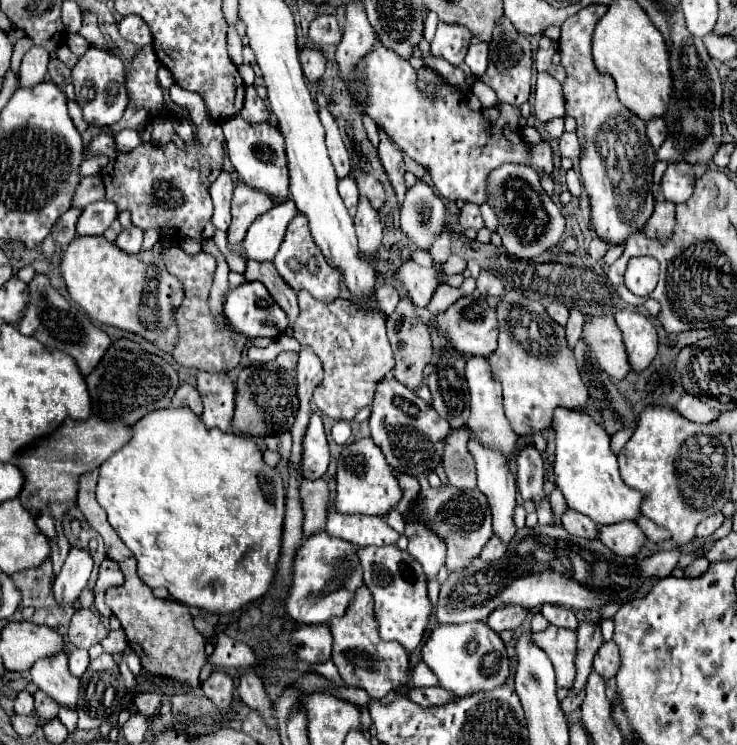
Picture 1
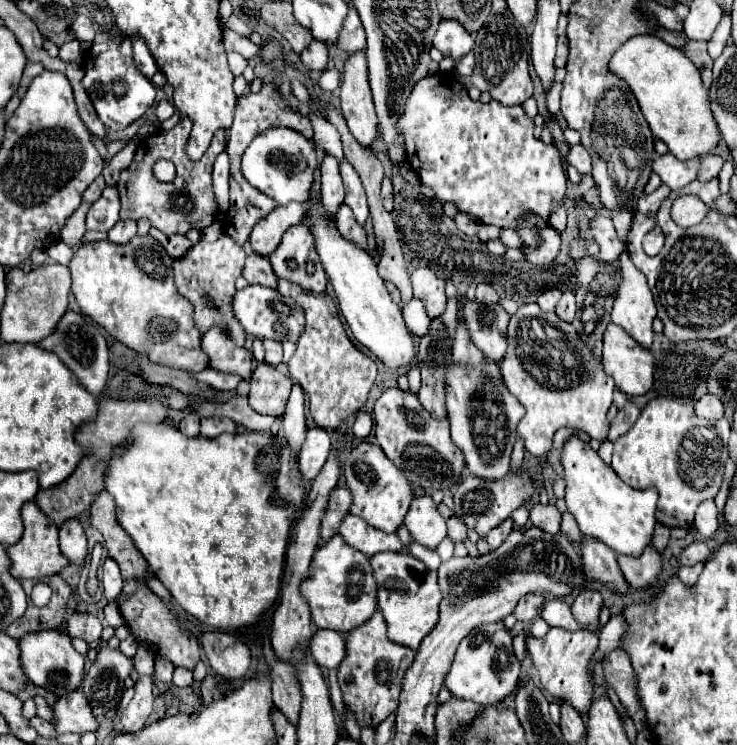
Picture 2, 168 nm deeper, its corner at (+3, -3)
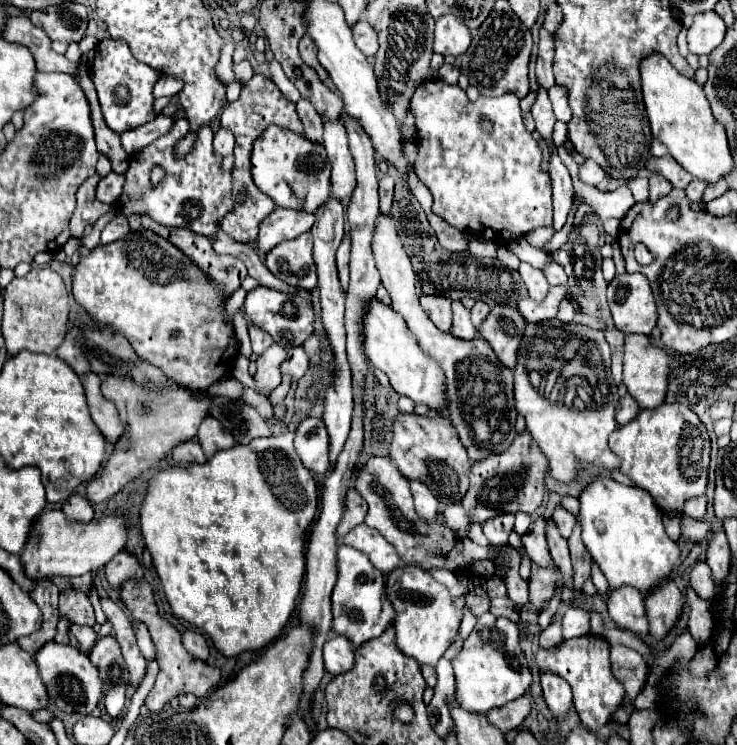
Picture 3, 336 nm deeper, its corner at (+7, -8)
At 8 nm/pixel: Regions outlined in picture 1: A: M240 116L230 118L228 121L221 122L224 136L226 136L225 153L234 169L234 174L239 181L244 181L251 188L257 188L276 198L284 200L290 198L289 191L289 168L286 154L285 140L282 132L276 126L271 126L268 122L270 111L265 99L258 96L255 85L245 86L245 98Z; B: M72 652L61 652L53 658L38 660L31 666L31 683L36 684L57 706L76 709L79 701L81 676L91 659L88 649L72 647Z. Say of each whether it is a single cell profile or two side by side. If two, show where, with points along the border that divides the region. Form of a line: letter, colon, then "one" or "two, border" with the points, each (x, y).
A: two, border (239, 116), (250, 122), (265, 122)
B: two, border (67, 653), (68, 669), (80, 678)

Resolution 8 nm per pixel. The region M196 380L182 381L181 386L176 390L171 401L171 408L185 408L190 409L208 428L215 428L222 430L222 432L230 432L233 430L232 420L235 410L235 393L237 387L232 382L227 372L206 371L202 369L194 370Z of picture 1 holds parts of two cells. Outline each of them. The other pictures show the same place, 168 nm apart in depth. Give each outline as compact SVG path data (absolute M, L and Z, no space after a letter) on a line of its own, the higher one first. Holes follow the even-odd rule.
M202 369L194 370L196 380L193 379L198 393L202 397L203 411L199 418L208 428L215 428L222 430L222 432L230 432L233 430L232 420L235 410L235 393L237 387L232 382L227 372L206 371Z
M182 381L181 386L172 398L171 408L190 409L197 417L201 416L203 411L202 397L198 393L194 382L190 381L190 384L186 384L186 381Z

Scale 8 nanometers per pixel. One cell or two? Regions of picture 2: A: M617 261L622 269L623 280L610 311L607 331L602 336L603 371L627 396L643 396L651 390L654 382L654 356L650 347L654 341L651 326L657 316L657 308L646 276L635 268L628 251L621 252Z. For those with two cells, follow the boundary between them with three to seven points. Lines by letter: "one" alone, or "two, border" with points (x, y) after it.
A: two, border (609, 321), (620, 326), (638, 344), (649, 348)

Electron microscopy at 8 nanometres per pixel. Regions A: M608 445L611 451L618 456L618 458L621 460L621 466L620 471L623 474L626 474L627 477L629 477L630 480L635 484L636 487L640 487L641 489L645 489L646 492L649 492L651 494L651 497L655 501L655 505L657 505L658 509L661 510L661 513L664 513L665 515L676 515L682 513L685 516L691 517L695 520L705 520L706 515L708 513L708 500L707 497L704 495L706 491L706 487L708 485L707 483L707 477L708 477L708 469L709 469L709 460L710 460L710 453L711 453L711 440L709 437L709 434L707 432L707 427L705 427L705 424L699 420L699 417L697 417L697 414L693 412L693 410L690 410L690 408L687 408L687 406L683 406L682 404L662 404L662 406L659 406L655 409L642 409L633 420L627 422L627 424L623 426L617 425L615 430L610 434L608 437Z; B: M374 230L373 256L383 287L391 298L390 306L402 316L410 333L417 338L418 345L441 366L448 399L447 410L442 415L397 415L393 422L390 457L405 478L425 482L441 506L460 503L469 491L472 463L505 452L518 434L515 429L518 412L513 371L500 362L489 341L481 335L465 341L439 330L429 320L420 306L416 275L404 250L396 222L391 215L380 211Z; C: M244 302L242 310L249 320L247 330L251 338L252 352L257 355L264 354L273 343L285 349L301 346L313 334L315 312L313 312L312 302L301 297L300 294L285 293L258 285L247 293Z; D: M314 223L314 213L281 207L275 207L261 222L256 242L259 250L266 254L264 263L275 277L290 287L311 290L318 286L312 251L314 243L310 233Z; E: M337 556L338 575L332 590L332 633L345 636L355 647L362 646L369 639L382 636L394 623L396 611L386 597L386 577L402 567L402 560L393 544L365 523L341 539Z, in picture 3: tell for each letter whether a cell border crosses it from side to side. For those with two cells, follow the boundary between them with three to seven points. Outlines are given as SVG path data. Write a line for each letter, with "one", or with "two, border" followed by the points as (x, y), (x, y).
A: two, border (703, 495), (690, 497), (684, 503), (682, 512)
B: two, border (443, 414), (448, 417), (460, 443), (472, 462)
C: two, border (249, 323), (252, 322), (262, 328), (274, 342)
D: two, border (309, 232), (305, 231), (292, 239), (283, 240), (265, 253)
E: two, border (341, 543), (353, 545), (363, 552), (386, 576)

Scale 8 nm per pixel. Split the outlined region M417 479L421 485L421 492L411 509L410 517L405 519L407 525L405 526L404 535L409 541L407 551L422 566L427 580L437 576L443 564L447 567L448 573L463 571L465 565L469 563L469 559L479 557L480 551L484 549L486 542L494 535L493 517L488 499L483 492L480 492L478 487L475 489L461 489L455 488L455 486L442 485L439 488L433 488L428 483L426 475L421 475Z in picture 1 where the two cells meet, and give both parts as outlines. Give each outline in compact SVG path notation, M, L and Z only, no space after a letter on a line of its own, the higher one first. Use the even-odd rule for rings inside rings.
M421 475L417 479L421 485L421 492L405 523L422 522L443 537L447 547L445 560L447 572L463 571L469 559L479 557L486 542L494 535L493 517L488 499L478 487L461 489L442 485L439 488L433 488L428 483L426 475Z
M422 522L407 524L404 535L409 541L407 551L422 566L426 579L437 576L447 555L444 538Z

